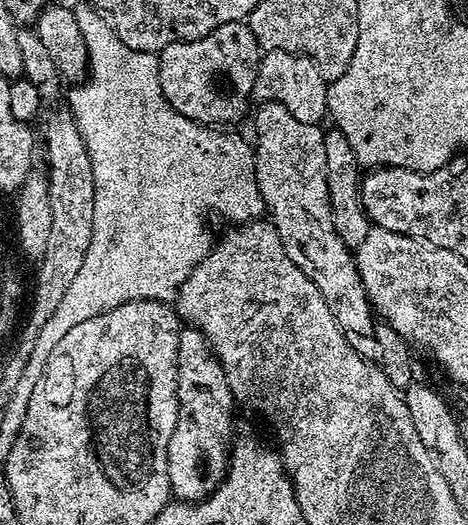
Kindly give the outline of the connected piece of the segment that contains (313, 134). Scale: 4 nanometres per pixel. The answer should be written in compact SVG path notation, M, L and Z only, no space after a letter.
M263 102L258 105L259 113L255 116L255 138L253 147L256 164L256 186L259 187L261 198L264 199L264 209L271 211L270 223L274 224L281 242L285 246L285 252L297 266L321 290L321 298L329 306L333 318L339 323L340 328L353 338L352 344L359 352L371 354L376 351L374 339L376 317L373 315L371 303L367 300L365 286L359 277L359 271L355 269L355 257L352 249L341 238L337 231L337 212L331 209L333 193L327 181L327 159L325 158L324 129L319 124L301 122L293 118L285 106L274 102Z

